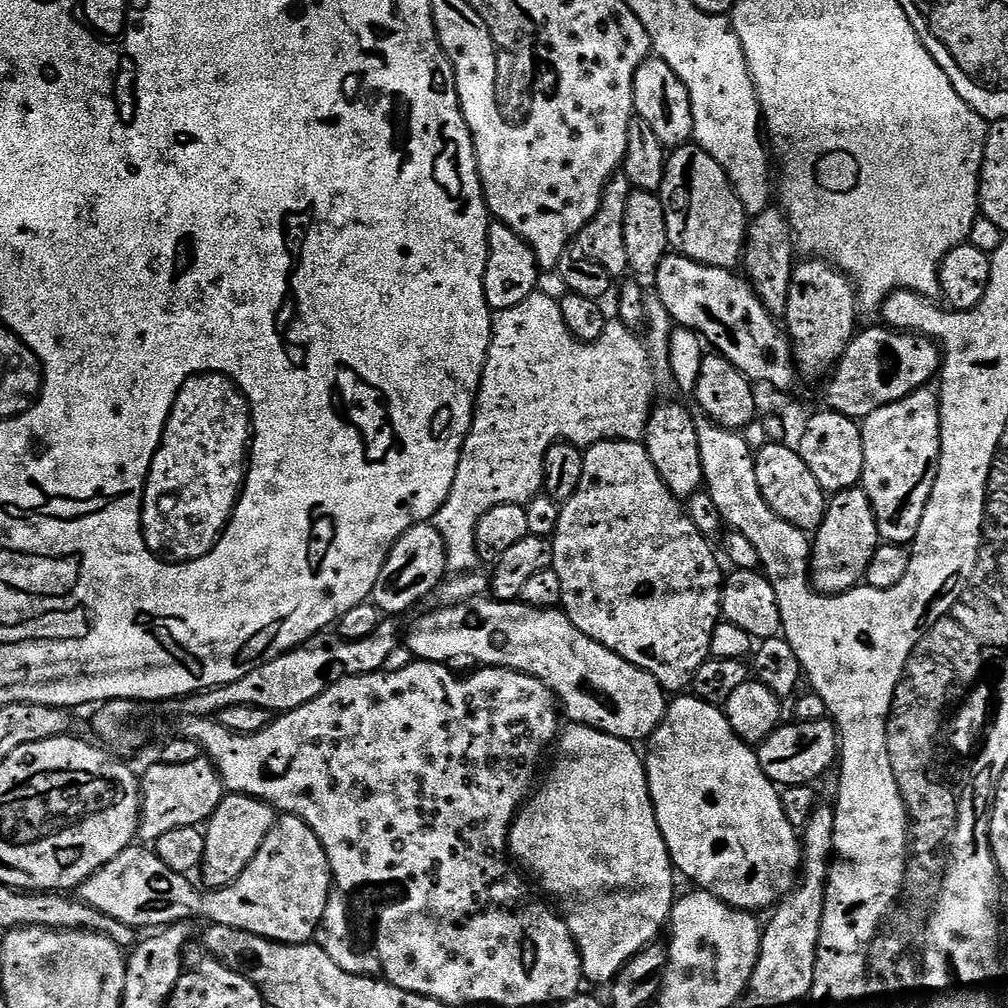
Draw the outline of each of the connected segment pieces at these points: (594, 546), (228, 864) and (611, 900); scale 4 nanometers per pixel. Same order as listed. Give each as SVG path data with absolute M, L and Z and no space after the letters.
M600 440L587 448L582 462L582 482L578 482L576 493L569 500L563 501L556 532L550 539L554 550L554 562L551 568L562 581L560 604L563 612L570 618L570 622L574 622L574 626L594 642L626 658L626 662L654 674L654 678L663 686L665 693L683 693L691 685L698 666L702 666L702 662L706 662L712 656L712 635L717 624L722 620L720 590L724 587L726 576L723 571L720 573L721 561L718 559L717 549L715 552L708 545L711 544L709 537L700 533L691 521L681 497L675 496L666 486L666 482L662 482L658 470L654 470L654 462L650 462L650 454L643 443L635 440Z
M239 794L225 795L224 801L220 803L218 810L214 810L214 814L207 820L203 829L202 873L204 872L205 882L209 884L207 887L219 890L228 884L233 884L242 874L242 870L246 870L246 866L258 852L258 846L262 844L277 819L277 809L262 800Z
M569 723L559 733L558 743L554 748L556 761L553 762L552 769L549 770L548 777L544 780L544 785L541 788L539 785L531 793L530 799L517 812L515 820L512 821L512 828L508 831L508 846L515 863L533 881L536 879L556 899L557 905L555 904L555 907L558 909L559 915L566 922L570 934L576 939L576 948L580 952L580 961L584 967L584 980L588 982L593 980L594 983L604 984L604 986L611 985L619 972L628 965L630 958L634 958L646 945L653 943L659 937L656 935L663 928L665 931L666 925L669 923L672 915L672 906L678 899L678 891L676 892L676 880L678 881L678 876L674 871L672 855L668 853L666 842L662 838L662 830L658 826L658 818L652 805L652 795L648 789L646 764L642 759L641 753L639 756L632 748L635 747L629 741L622 738L614 738L610 734L606 734L603 730L588 728L585 724Z

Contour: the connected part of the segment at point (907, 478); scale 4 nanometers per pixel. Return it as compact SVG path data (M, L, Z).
M931 387L919 388L917 392L912 392L906 398L898 402L890 402L886 406L874 409L869 416L865 416L860 429L862 434L862 450L864 451L864 469L862 470L862 487L864 493L870 498L870 506L874 510L874 518L878 522L878 534L881 541L890 544L911 545L918 534L918 526L922 526L922 514L926 514L926 502L930 502L930 494L934 490L936 481L936 471L940 465L940 398Z

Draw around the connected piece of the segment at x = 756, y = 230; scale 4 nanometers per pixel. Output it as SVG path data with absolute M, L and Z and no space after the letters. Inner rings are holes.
M769 206L762 214L751 217L744 255L742 257L743 275L747 277L759 297L773 316L783 317L786 298L790 298L790 278L794 267L794 237L788 218L779 207Z

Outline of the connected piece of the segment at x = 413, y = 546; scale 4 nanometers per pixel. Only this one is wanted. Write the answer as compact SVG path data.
M435 523L415 524L406 534L402 534L394 542L386 562L382 566L382 574L378 574L378 582L374 582L371 603L379 606L381 613L392 618L400 618L419 600L431 597L435 593L448 572L446 546L442 542L442 534L438 534Z

